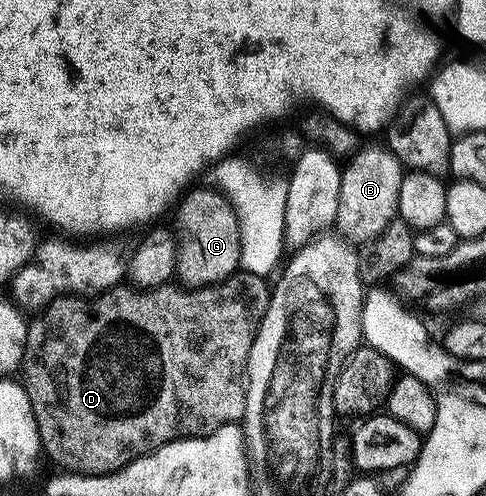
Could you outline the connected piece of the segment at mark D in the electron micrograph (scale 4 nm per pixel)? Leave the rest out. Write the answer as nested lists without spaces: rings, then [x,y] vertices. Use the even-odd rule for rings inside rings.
[[[238,272],[225,278],[221,282],[217,282],[214,286],[199,286],[196,288],[182,288],[180,285],[166,284],[164,286],[154,286],[152,288],[132,288],[128,290],[125,284],[122,284],[112,290],[105,290],[101,294],[92,296],[62,296],[54,298],[48,306],[40,311],[41,314],[37,319],[29,322],[29,339],[25,345],[25,360],[23,363],[23,371],[25,370],[25,378],[23,377],[23,385],[27,396],[31,400],[31,408],[33,409],[33,424],[39,432],[39,440],[41,441],[41,450],[53,462],[58,462],[60,469],[65,472],[75,474],[109,474],[112,470],[121,470],[129,462],[134,462],[136,458],[142,458],[144,454],[150,454],[153,450],[157,450],[160,446],[165,446],[169,442],[175,442],[180,438],[204,438],[207,434],[213,434],[219,428],[231,426],[240,423],[241,417],[247,414],[247,375],[245,365],[249,359],[251,352],[251,344],[257,335],[257,329],[261,327],[263,316],[269,307],[269,296],[271,293],[270,283],[265,283],[260,273],[257,272]]]

